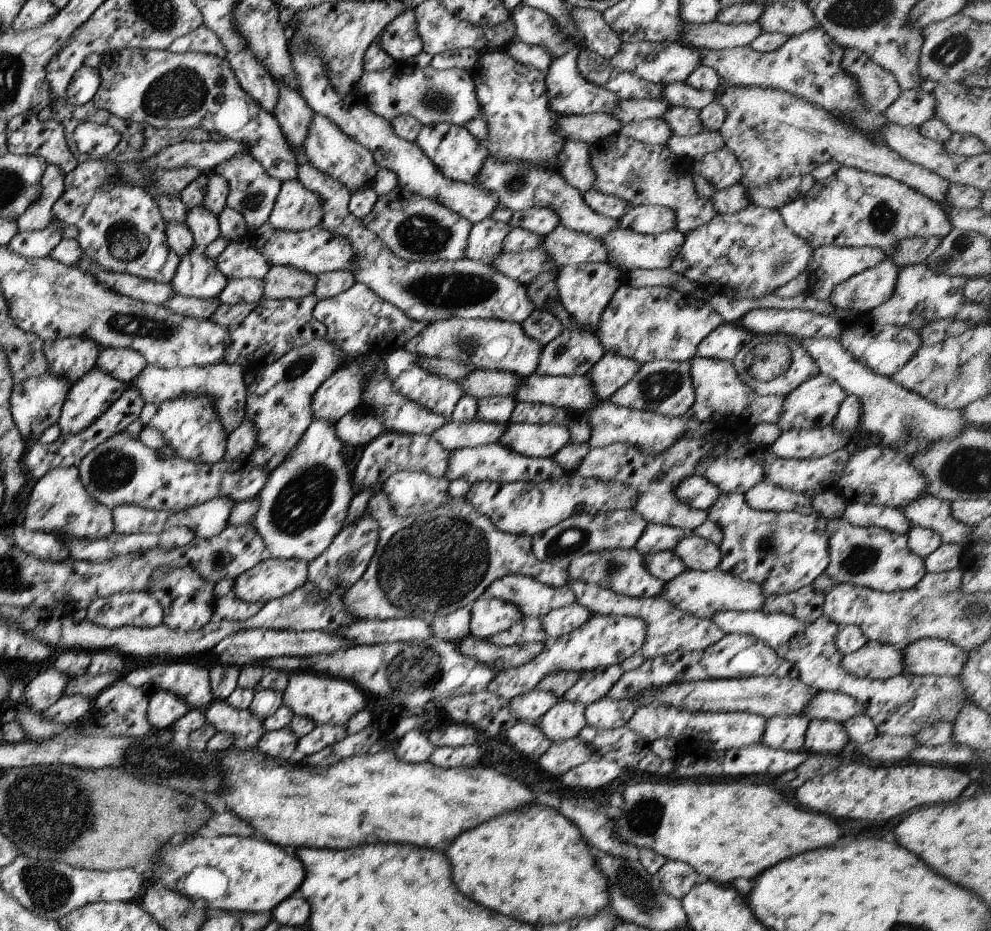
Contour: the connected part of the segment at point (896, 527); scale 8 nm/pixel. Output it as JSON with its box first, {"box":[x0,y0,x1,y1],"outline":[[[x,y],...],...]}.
{"box":[840,502,911,535],"outline":[[[860,502],[847,503],[840,518],[855,527],[878,527],[894,534],[905,535],[911,528],[901,510]]]}

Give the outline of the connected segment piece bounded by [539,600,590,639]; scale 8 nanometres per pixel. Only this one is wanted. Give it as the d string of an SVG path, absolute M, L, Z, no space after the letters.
M573 600L570 606L552 609L542 615L539 619L540 630L545 637L557 639L582 626L589 616L590 612Z

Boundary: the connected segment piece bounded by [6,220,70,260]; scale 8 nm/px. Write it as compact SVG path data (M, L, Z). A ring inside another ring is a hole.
M54 220L54 222L48 228L31 233L16 233L8 241L6 248L11 253L24 257L27 260L46 258L63 238L63 235L67 233L70 233L70 230L66 228L66 231L64 231L63 228L61 228L61 223Z

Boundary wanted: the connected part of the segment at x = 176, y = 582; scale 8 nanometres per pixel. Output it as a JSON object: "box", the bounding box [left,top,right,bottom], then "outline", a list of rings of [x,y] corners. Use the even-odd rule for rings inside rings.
{"box":[146,566,214,631],"outline":[[[161,566],[154,567],[146,585],[146,594],[149,594],[161,608],[162,624],[169,629],[179,631],[197,631],[201,629],[210,619],[214,610],[214,584],[204,580],[189,566],[169,567],[162,569]]]}

